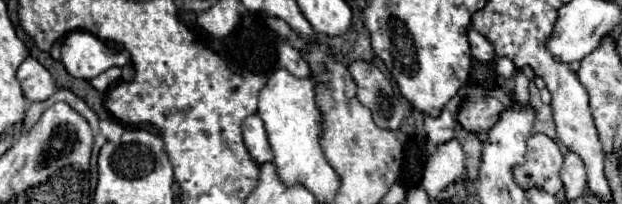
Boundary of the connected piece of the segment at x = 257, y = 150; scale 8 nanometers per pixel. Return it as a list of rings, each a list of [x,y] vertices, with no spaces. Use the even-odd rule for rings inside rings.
[[[257,114],[249,116],[243,122],[243,138],[245,138],[245,146],[247,146],[249,154],[251,154],[251,158],[257,162],[257,166],[273,162],[273,152],[269,148],[263,122],[261,122],[261,118]]]

